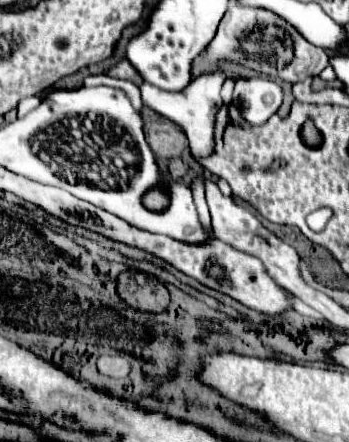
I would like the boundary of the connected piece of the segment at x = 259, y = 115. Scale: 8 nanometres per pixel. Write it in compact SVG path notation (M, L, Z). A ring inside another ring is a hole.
M262 76L240 78L236 80L232 96L232 102L236 100L240 100L242 116L250 124L264 124L282 104L282 88L274 80Z

